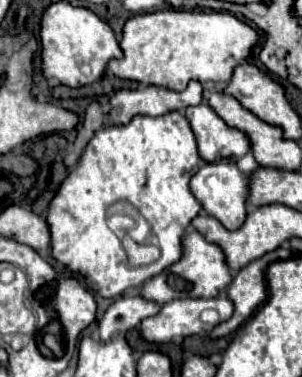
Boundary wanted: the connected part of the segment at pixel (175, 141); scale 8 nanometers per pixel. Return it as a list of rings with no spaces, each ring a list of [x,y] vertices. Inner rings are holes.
[[[169,112],[157,118],[137,116],[125,126],[105,126],[97,130],[97,134],[87,144],[79,166],[63,180],[61,188],[57,190],[55,198],[49,204],[47,222],[51,230],[53,258],[65,264],[77,276],[83,276],[85,284],[103,298],[121,296],[125,290],[141,286],[149,278],[157,276],[159,272],[163,272],[165,268],[169,268],[183,256],[181,240],[185,236],[187,226],[201,210],[201,204],[189,190],[189,180],[199,170],[199,164],[201,164],[201,156],[197,152],[193,130],[181,112]],[[117,200],[131,202],[147,218],[147,222],[151,224],[151,232],[155,234],[159,250],[161,250],[159,260],[147,266],[137,266],[137,268],[129,266],[127,252],[123,250],[121,240],[105,226],[107,208]]]

